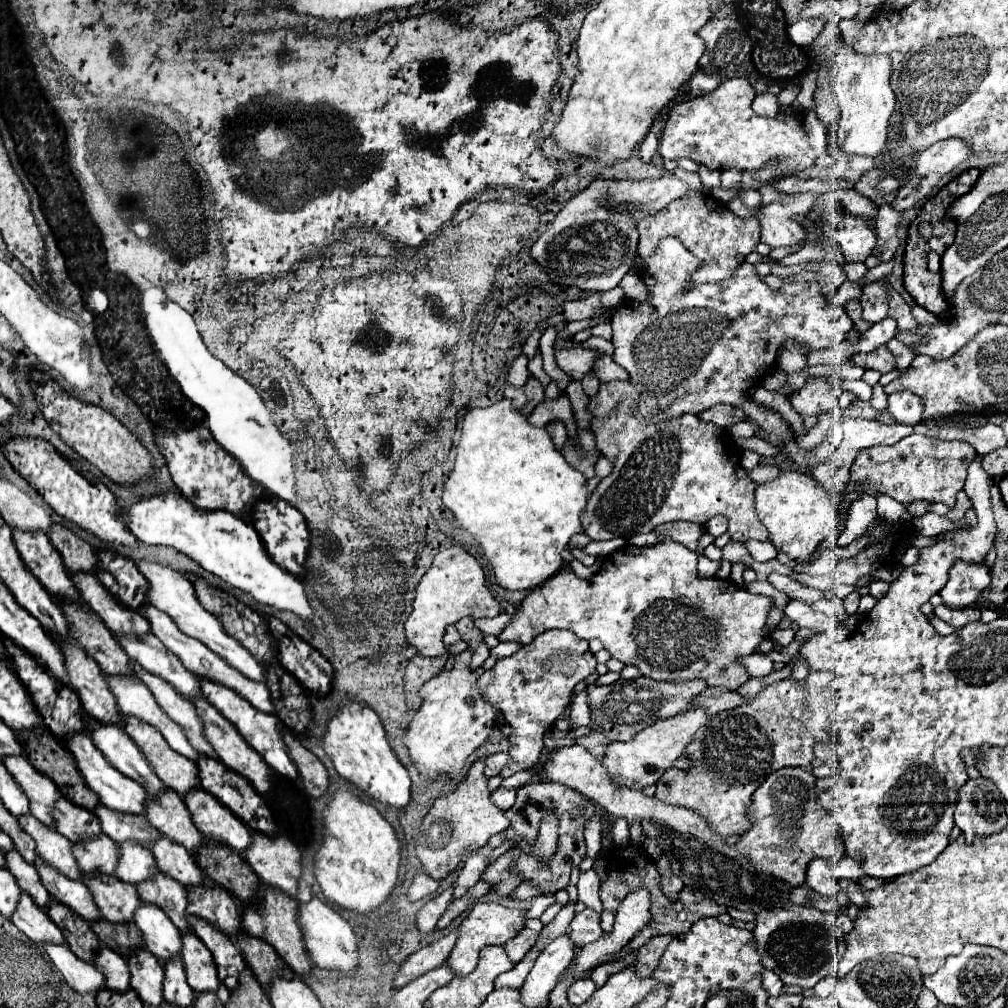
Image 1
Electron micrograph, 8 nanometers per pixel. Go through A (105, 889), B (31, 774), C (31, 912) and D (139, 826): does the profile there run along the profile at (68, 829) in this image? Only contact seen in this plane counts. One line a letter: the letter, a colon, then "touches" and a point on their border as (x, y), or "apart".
A: apart
B: touches (53, 810)
C: apart
D: touches (98, 820)

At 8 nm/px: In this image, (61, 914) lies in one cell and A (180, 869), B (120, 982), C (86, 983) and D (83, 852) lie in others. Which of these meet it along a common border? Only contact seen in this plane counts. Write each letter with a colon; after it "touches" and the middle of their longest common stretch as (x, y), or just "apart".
A: apart
B: touches (97, 953)
C: touches (76, 954)
D: apart

